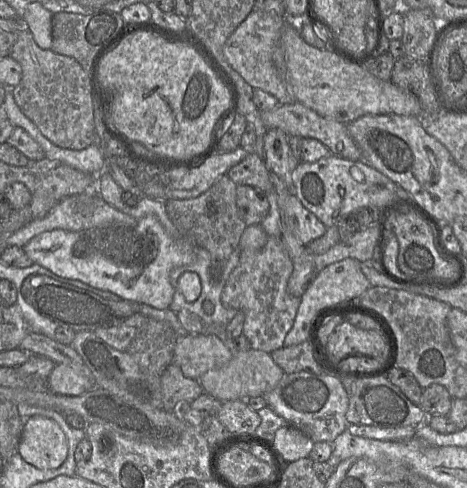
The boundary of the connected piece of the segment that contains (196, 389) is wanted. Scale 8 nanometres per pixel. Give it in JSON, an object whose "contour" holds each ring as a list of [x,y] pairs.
{"contour":[[[170,364],[161,375],[161,390],[165,411],[173,411],[180,402],[192,402],[204,393],[199,381],[186,377],[175,364]]]}

